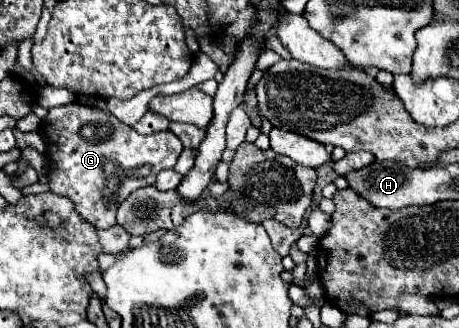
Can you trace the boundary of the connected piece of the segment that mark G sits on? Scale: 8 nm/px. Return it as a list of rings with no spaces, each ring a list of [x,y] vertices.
[[[81,103],[49,109],[39,135],[47,147],[51,191],[69,197],[77,213],[97,229],[113,227],[115,209],[121,201],[129,193],[153,185],[159,171],[171,169],[183,151],[181,141],[171,131],[139,135],[113,113]]]

